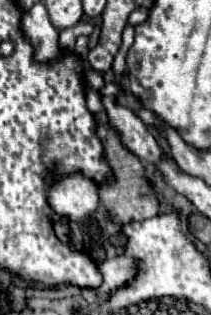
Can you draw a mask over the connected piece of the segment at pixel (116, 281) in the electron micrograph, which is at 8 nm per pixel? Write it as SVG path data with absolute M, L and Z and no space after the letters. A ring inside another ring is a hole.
M116 256L116 258L106 258L104 262L96 262L96 266L98 266L104 280L102 280L102 284L98 288L92 288L92 292L96 292L100 298L104 298L112 290L120 288L122 284L126 284L134 276L136 260Z

